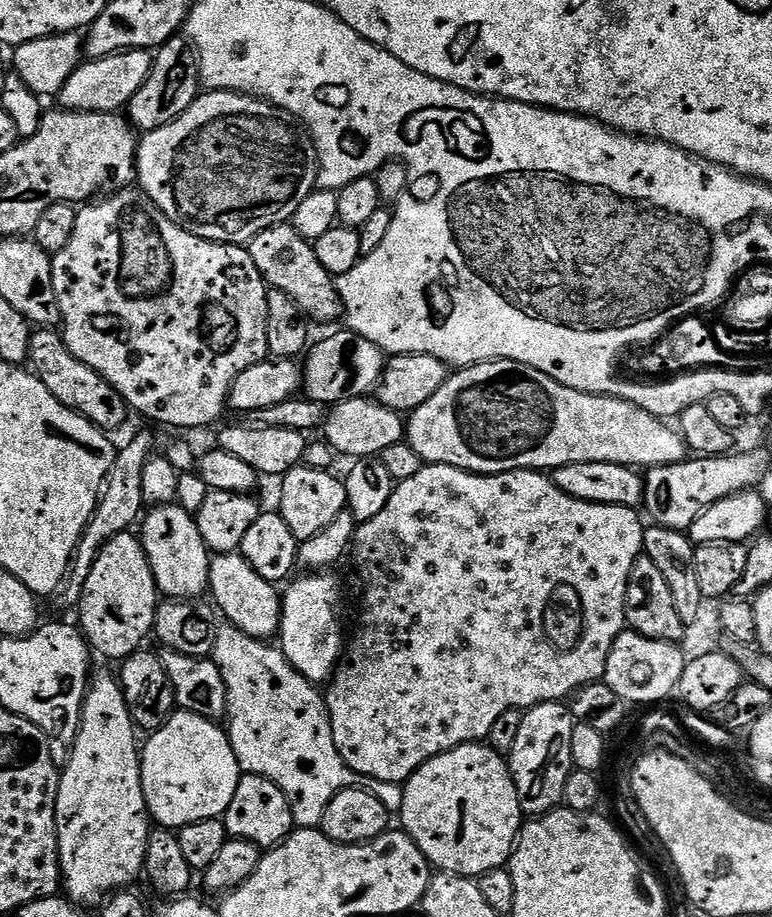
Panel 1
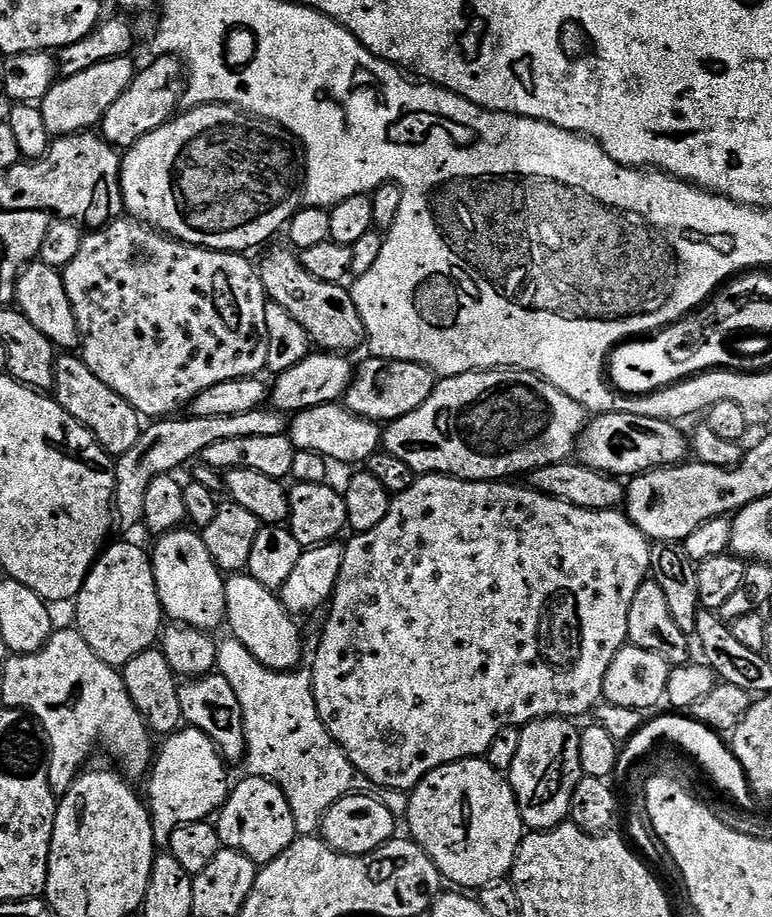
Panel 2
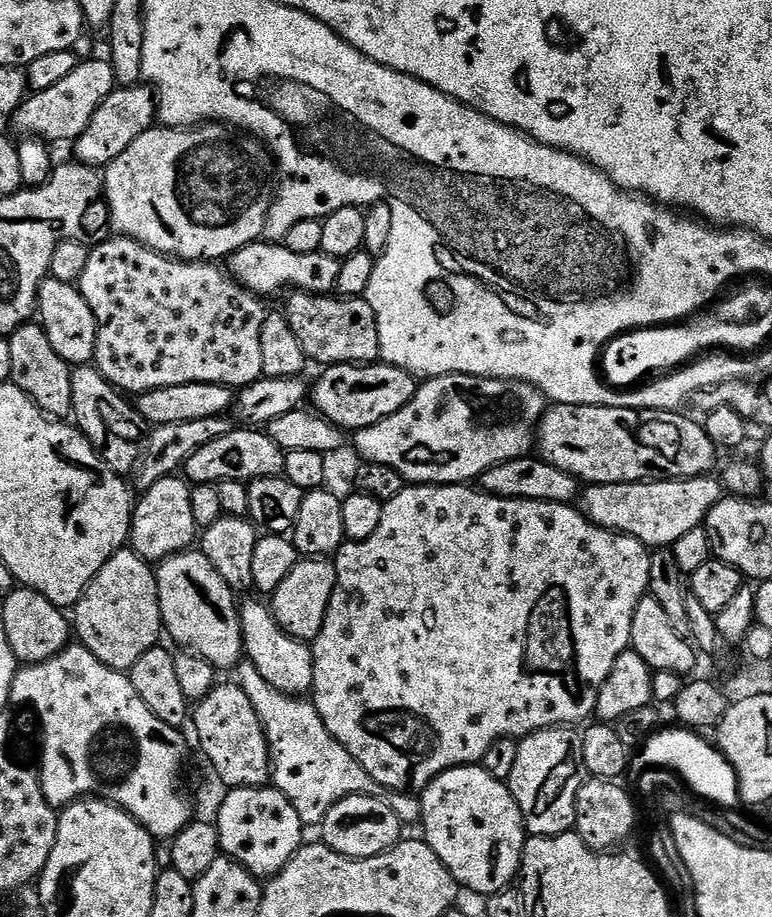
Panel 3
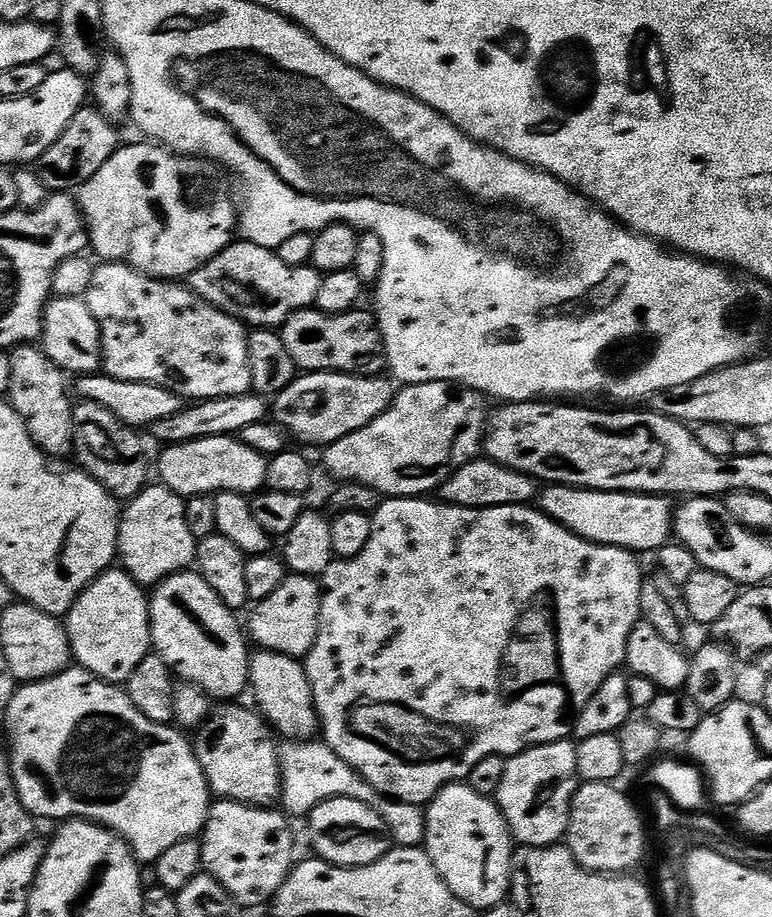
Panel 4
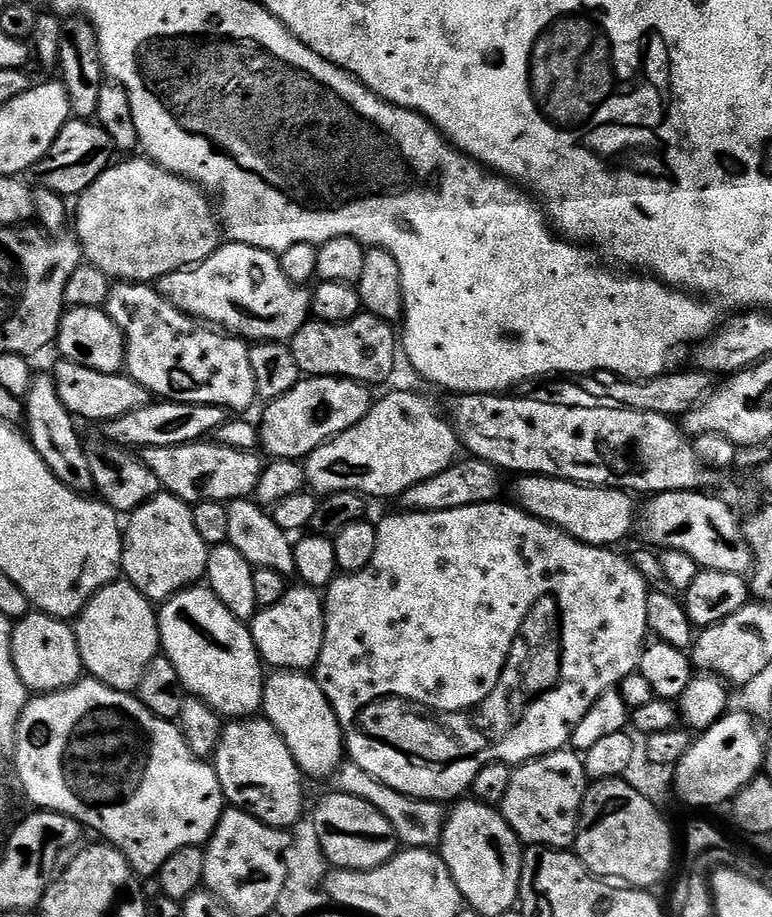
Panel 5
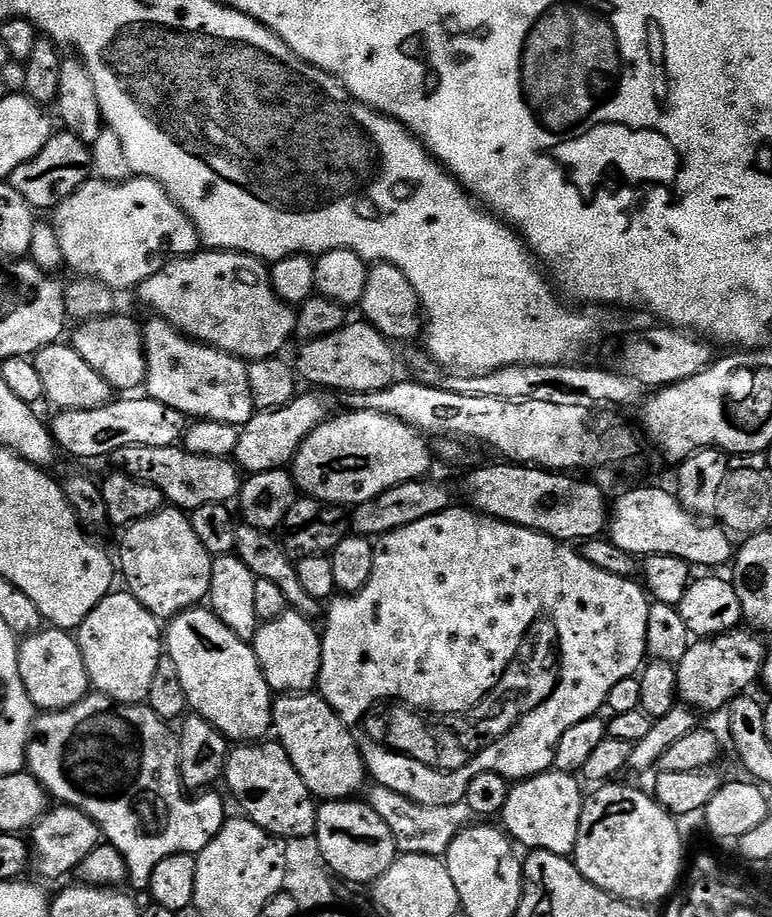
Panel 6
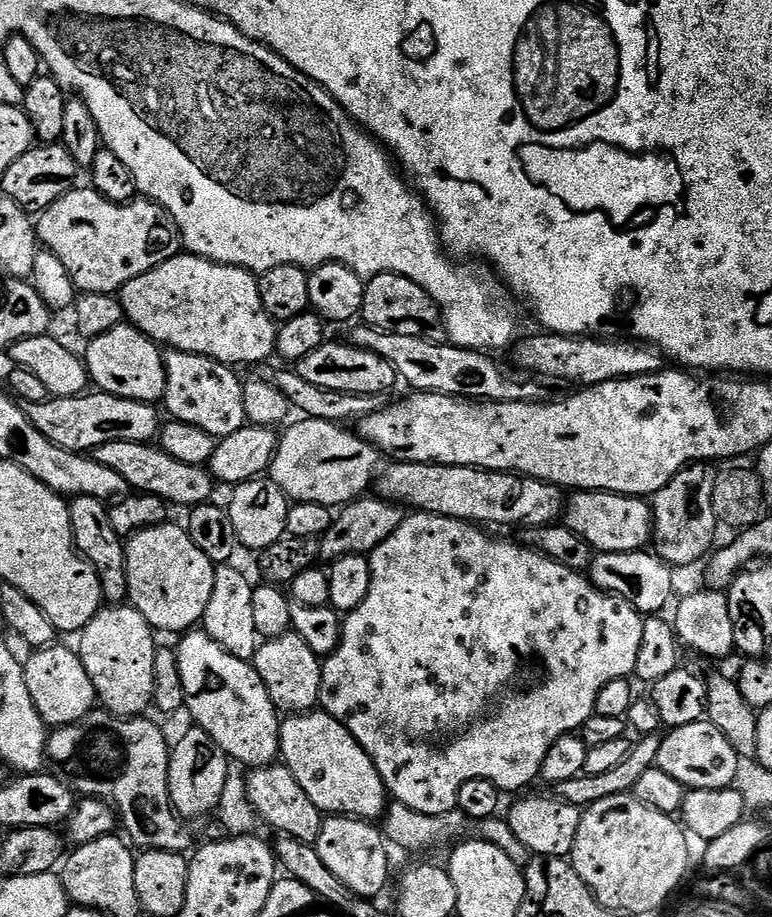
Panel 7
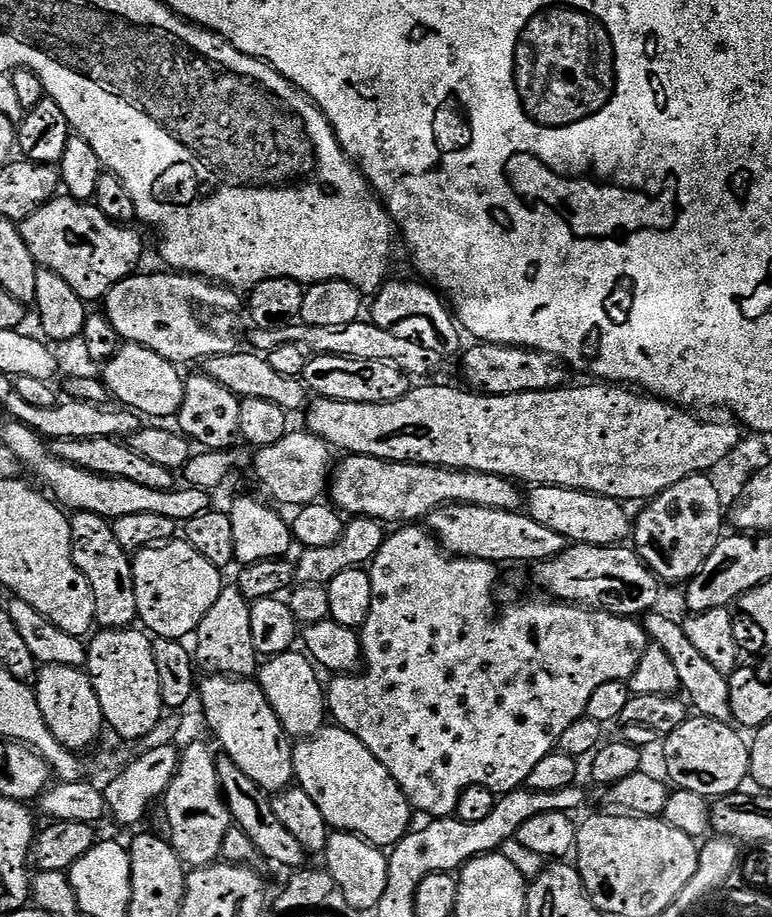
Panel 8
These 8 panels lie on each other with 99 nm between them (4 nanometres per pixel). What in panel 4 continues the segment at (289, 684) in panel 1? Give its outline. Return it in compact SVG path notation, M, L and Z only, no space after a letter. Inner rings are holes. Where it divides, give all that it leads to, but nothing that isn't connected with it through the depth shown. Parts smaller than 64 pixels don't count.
M292 738L285 744L288 745L280 748L280 772L284 778L282 808L285 813L293 817L307 817L322 802L339 796L354 798L358 802L371 804L374 810L378 810L378 814L382 814L382 818L388 823L388 829L392 832L393 841L399 847L419 848L424 844L428 817L421 805L407 804L392 796L376 792L374 786L370 786L370 782L366 782L366 778L362 778L345 760L338 758L338 754L334 754L334 750L326 742L316 738Z

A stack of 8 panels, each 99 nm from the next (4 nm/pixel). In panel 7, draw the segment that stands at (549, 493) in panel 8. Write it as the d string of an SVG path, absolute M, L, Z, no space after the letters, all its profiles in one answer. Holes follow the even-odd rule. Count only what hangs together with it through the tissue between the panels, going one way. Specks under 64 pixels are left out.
M576 490L567 497L562 524L597 553L638 552L647 549L652 540L652 505L639 496Z

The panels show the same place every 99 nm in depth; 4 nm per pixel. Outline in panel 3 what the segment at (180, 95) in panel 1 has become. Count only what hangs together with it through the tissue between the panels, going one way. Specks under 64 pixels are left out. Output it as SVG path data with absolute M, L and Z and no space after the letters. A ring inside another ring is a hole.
M117 87L104 99L102 106L94 110L94 118L90 118L90 126L86 126L86 130L82 130L80 137L74 141L75 159L97 170L114 162L114 158L118 158L118 154L122 154L126 146L134 142L134 138L138 138L145 130L157 123L156 101L155 91L151 87Z

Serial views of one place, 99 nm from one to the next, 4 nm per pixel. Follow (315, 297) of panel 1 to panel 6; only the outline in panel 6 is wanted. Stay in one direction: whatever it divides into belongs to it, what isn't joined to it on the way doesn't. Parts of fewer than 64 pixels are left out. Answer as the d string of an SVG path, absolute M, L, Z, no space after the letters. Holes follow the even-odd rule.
M349 322L342 330L326 338L307 341L304 349L294 359L294 367L299 379L305 385L315 386L320 390L333 388L336 392L377 392L397 383L396 356L392 353L393 345L375 326L367 322Z

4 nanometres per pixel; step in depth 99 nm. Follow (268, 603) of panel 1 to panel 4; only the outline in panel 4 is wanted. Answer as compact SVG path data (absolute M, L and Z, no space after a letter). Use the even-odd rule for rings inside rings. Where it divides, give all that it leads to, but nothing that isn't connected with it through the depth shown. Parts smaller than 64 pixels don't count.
M260 650L248 665L250 692L256 695L255 707L269 725L284 738L312 738L318 732L316 703L303 663L295 656Z

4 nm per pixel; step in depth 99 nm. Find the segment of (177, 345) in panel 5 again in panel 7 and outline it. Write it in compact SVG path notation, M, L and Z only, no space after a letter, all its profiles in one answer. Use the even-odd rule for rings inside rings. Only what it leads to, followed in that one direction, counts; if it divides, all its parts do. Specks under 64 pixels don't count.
M168 350L164 352L164 367L168 370L167 388L164 391L163 407L168 407L168 416L178 422L190 422L206 434L223 438L242 430L246 423L246 406L243 405L244 380L236 377L237 369L209 356Z

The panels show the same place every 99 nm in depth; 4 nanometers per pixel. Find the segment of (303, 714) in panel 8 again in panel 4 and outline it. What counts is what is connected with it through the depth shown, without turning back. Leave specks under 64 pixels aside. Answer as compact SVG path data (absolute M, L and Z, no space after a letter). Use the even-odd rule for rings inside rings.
M289 574L282 582L282 586L278 586L278 590L270 594L270 598L255 601L248 624L246 620L246 628L251 639L253 641L256 639L260 643L259 647L269 652L297 658L307 657L318 638L321 595L322 584L317 577Z

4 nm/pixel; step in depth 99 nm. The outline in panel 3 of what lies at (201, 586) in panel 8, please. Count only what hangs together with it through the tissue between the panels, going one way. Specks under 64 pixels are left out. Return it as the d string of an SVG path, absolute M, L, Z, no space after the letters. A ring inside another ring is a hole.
M179 475L167 476L154 482L154 486L143 489L141 496L144 497L135 501L132 510L131 551L149 562L159 562L189 551L198 540L198 529L190 507L191 493L189 481Z

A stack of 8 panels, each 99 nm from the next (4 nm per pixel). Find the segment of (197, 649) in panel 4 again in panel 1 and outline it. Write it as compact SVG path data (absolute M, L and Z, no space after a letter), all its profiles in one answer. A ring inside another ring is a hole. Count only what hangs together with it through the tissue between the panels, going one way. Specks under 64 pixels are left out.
M175 502L153 507L151 511L143 517L144 529L139 529L138 535L146 550L150 570L154 570L157 589L165 597L174 600L196 600L203 597L200 595L209 591L212 556L198 530L195 515L182 510Z

